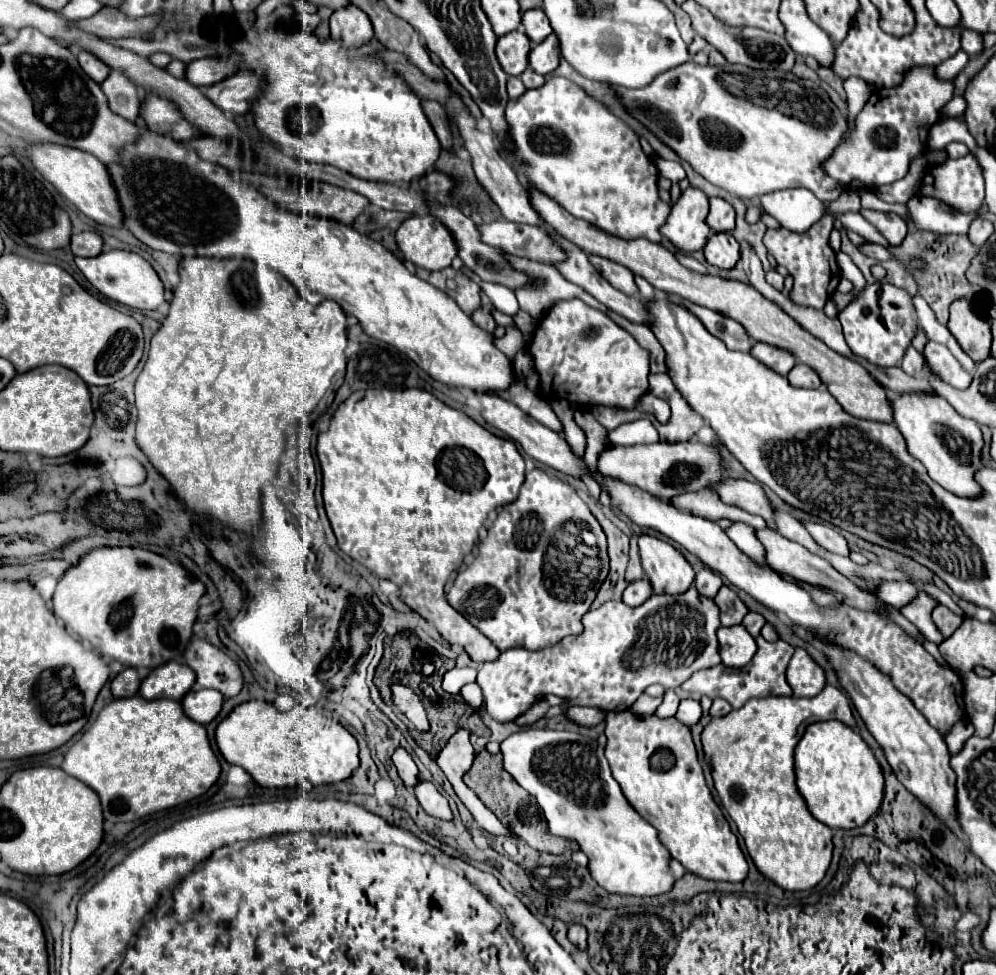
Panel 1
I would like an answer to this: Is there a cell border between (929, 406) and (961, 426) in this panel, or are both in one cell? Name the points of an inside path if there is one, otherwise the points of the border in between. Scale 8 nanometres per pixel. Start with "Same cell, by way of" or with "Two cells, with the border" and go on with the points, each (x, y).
Same cell, by way of (944, 420)

